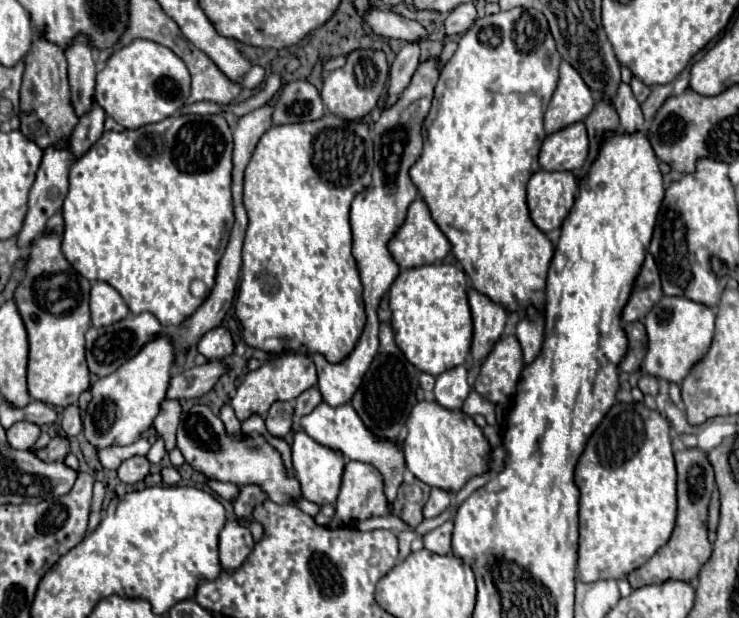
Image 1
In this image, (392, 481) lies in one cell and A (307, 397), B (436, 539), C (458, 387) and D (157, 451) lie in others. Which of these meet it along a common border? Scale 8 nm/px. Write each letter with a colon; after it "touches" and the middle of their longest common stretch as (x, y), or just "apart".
A: touches (312, 409)
B: apart
C: apart
D: apart

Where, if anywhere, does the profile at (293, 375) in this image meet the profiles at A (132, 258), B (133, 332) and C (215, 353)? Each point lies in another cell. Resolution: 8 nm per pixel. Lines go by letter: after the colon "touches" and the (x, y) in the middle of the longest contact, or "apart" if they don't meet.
A: apart
B: apart
C: apart

